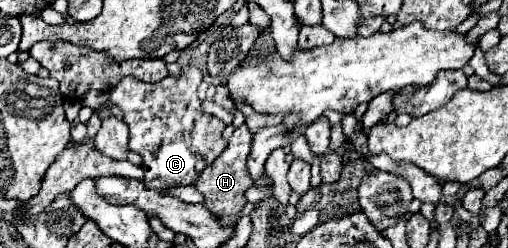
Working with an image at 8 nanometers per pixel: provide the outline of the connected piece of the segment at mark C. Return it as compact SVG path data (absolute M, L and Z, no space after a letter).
M190 66L182 70L182 76L170 78L169 75L156 84L126 76L112 92L108 92L108 100L98 108L100 112L118 106L124 112L124 122L130 128L128 148L144 158L142 182L146 188L162 190L188 186L224 150L226 142L222 140L222 130L226 124L200 110L200 98L196 94L200 82L202 72Z

